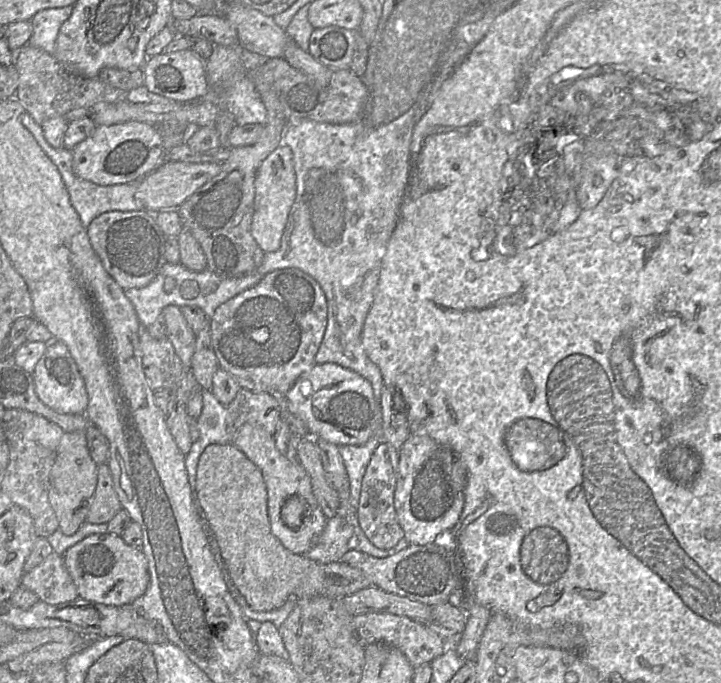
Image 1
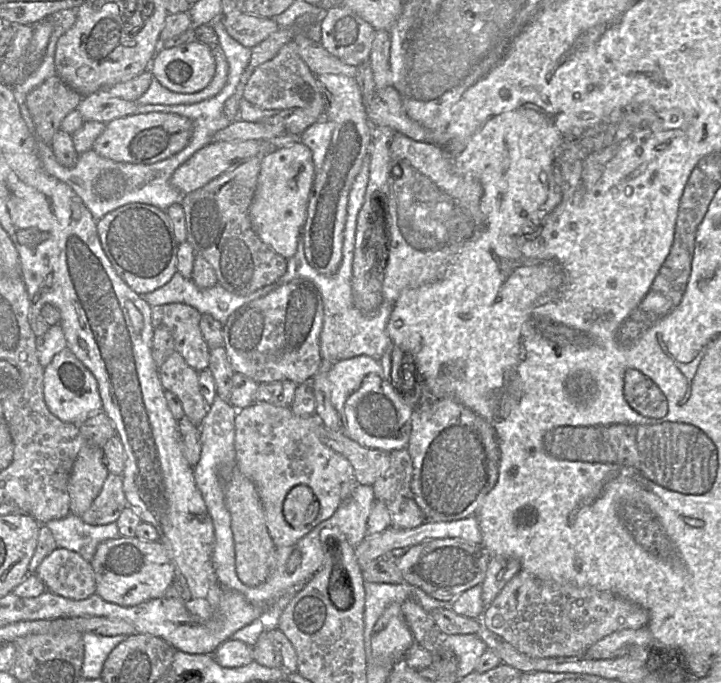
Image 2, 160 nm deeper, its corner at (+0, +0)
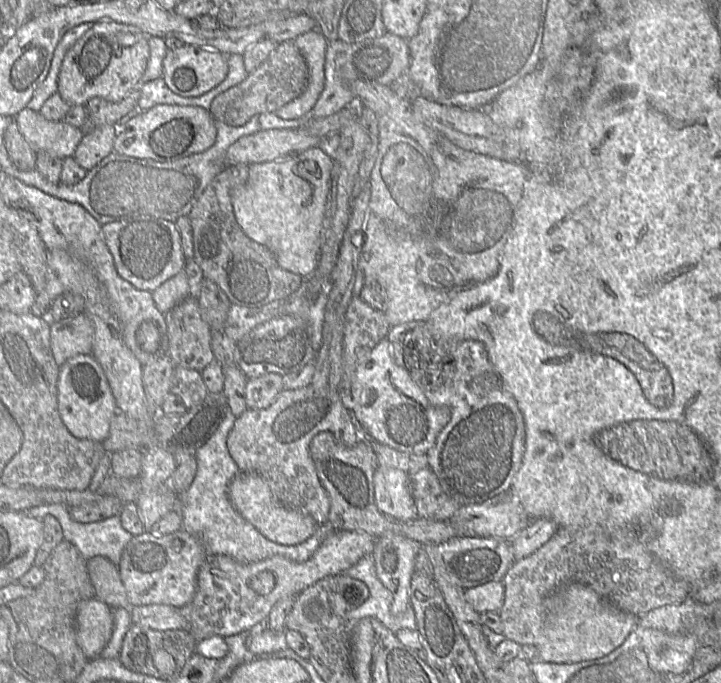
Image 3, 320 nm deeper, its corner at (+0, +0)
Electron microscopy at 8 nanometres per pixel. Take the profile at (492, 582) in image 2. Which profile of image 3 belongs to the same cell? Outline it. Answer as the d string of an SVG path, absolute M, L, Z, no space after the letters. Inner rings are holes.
M539 518L510 540L514 560L522 560L548 542L559 530L551 519Z

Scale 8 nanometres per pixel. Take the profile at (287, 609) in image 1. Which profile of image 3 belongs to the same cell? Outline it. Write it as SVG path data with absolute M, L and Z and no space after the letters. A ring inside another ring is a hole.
M228 411L211 438L196 452L197 471L189 489L180 497L179 512L183 518L183 530L197 536L205 546L208 555L226 555L241 563L255 563L273 556L282 556L294 562L307 561L320 547L324 539L334 530L328 522L318 526L316 533L297 545L283 545L262 535L233 507L228 497L228 487L240 472L231 457L227 439L236 421Z

